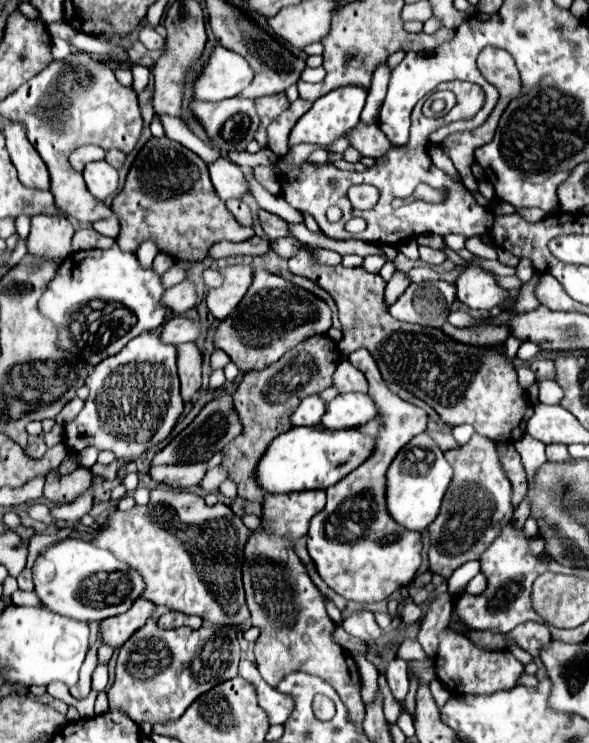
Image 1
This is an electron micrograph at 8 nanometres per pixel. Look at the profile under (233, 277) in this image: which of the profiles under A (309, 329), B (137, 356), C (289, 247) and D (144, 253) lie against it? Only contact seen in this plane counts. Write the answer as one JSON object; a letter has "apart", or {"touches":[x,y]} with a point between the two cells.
{"A":{"touches":[243,297]},"B":"apart","C":"apart","D":"apart"}

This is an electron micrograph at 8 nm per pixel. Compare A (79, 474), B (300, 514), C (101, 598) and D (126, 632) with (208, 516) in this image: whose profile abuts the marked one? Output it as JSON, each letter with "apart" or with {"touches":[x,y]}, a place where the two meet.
{"A":"apart","B":{"touches":[242,580]},"C":{"touches":[124,561]},"D":{"touches":[150,599]}}

